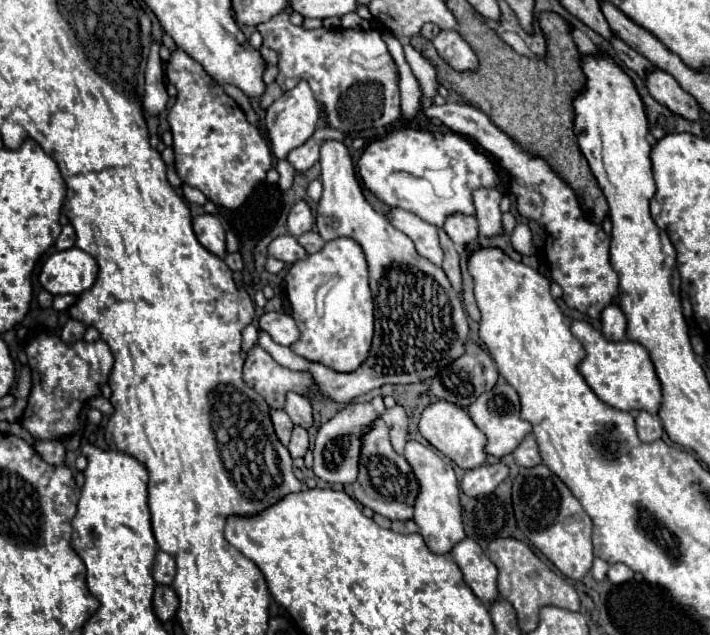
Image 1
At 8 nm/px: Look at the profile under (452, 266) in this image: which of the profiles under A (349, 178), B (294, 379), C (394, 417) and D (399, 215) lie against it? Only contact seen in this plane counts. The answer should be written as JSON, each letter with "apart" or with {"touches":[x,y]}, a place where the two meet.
{"A":{"touches":[450,282]},"B":"apart","C":"apart","D":{"touches":[441,247]}}

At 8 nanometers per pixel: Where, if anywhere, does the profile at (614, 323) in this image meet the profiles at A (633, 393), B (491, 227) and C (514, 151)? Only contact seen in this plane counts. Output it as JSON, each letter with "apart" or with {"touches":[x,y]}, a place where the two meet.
{"A":{"touches":[607,338]},"B":"apart","C":{"touches":[603,309]}}

